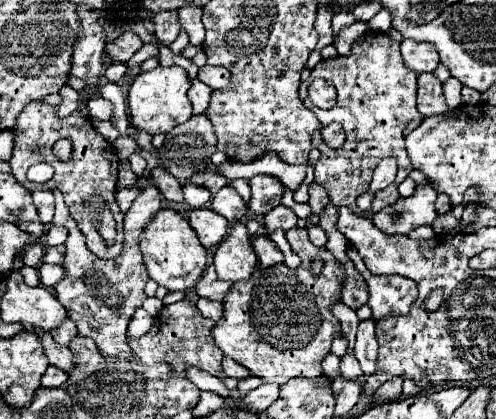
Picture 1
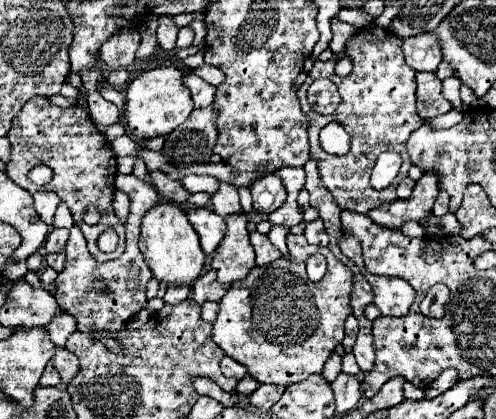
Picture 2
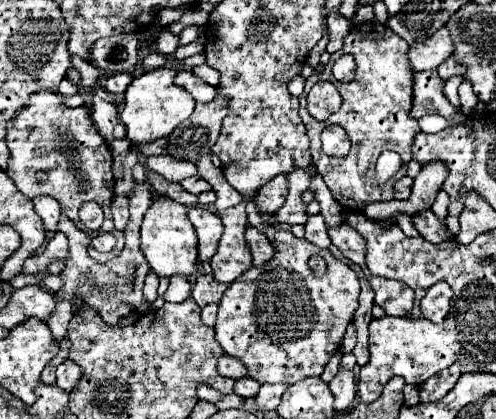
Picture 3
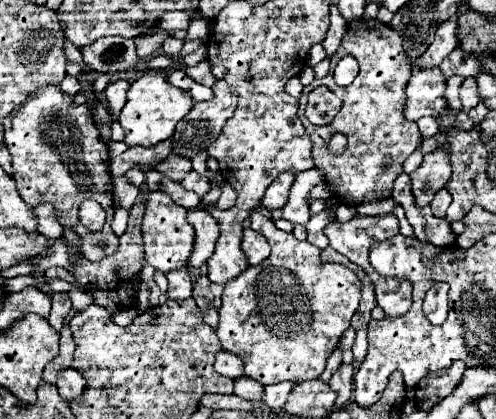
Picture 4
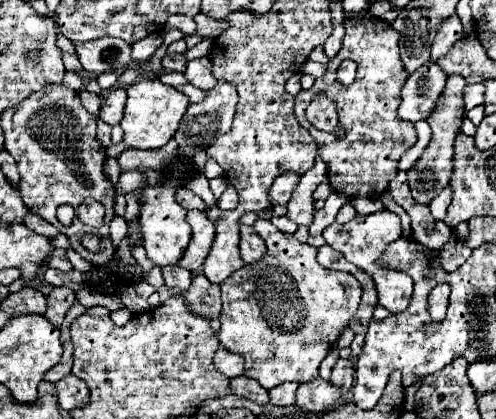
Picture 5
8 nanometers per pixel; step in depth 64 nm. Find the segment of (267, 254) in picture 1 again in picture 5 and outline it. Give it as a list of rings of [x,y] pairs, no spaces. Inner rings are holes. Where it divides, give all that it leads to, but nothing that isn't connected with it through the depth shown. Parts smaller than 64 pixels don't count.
[[[240,226],[240,254],[244,258],[246,264],[254,264],[258,260],[264,258],[264,240],[262,236],[258,236],[252,226]]]

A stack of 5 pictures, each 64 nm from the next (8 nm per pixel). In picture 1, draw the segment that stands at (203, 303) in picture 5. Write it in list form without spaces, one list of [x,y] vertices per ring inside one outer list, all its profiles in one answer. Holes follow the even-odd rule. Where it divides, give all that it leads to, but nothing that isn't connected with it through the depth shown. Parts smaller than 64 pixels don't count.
[[[212,264],[206,268],[204,276],[200,278],[200,282],[196,284],[196,294],[202,296],[202,298],[210,298],[210,300],[222,300],[228,290],[230,290],[230,282],[222,282],[218,276],[216,276],[216,270],[212,268]]]

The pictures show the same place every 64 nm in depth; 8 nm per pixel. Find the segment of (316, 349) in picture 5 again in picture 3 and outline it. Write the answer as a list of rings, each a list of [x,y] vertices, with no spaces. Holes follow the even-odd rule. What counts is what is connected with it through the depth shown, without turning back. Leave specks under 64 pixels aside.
[[[246,200],[246,214],[248,222],[270,238],[270,242],[276,248],[276,254],[272,260],[268,260],[258,268],[250,268],[228,286],[228,290],[220,300],[218,320],[214,324],[216,340],[226,354],[236,356],[240,362],[244,362],[244,366],[248,368],[248,376],[260,384],[278,384],[278,382],[296,384],[298,380],[304,380],[308,376],[320,376],[330,356],[340,348],[346,326],[350,324],[354,310],[358,308],[358,294],[360,294],[358,276],[348,264],[336,260],[330,254],[330,250],[316,248],[308,240],[296,238],[292,232],[268,226],[252,200]],[[312,254],[320,254],[326,260],[328,270],[320,278],[312,276],[308,268],[308,258]]]

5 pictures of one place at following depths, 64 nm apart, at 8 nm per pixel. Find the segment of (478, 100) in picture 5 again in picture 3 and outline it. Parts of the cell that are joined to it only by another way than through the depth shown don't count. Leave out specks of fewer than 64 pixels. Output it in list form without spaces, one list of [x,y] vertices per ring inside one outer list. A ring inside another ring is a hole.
[[[462,82],[460,84],[460,102],[462,102],[462,106],[460,106],[460,110],[462,110],[462,114],[470,114],[472,112],[472,108],[478,104],[478,98],[476,98],[476,94],[472,92],[472,84],[470,82]]]

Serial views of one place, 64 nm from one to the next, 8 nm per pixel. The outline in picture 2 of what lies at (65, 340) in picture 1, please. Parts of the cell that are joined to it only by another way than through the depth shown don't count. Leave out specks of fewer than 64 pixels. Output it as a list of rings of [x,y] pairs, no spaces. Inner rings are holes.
[[[62,312],[62,314],[58,314],[58,316],[52,320],[52,324],[48,324],[46,330],[48,330],[50,340],[52,340],[56,346],[64,346],[66,340],[68,340],[68,336],[70,336],[72,332],[76,332],[76,320],[74,320],[70,314]]]

